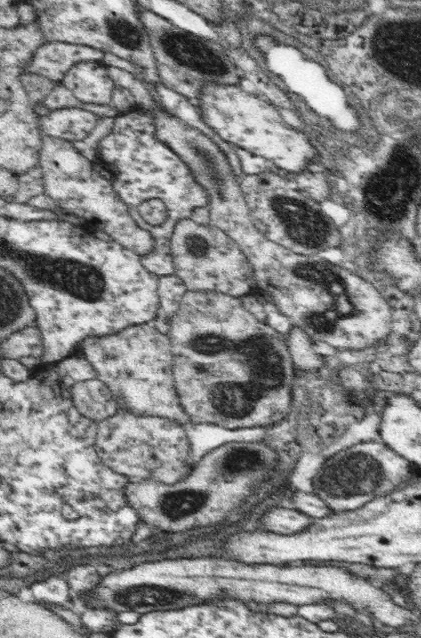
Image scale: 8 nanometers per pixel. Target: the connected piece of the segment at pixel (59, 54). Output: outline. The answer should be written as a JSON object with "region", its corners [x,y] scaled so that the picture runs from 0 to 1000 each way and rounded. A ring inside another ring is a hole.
{"region":[[[121,64],[97,69],[83,78],[78,91],[52,113],[93,116],[116,125],[145,129],[173,100],[192,96],[242,99],[242,94],[242,78],[202,71]]]}

